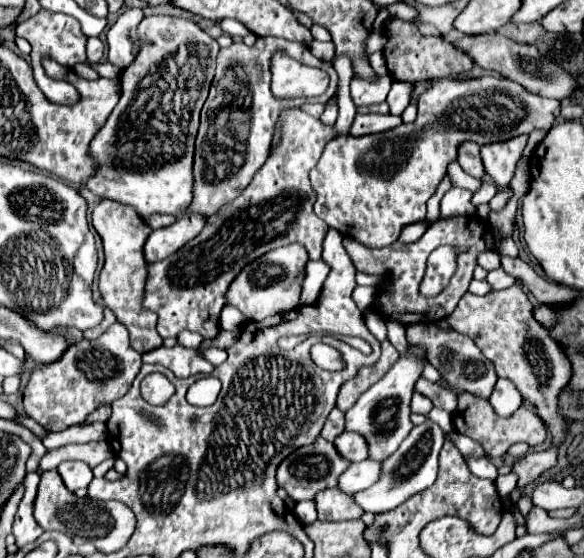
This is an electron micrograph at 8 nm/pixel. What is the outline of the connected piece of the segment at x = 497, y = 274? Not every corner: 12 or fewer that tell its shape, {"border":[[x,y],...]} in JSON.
{"border":[[501,267],[488,272],[493,291],[509,288],[516,281]]}

